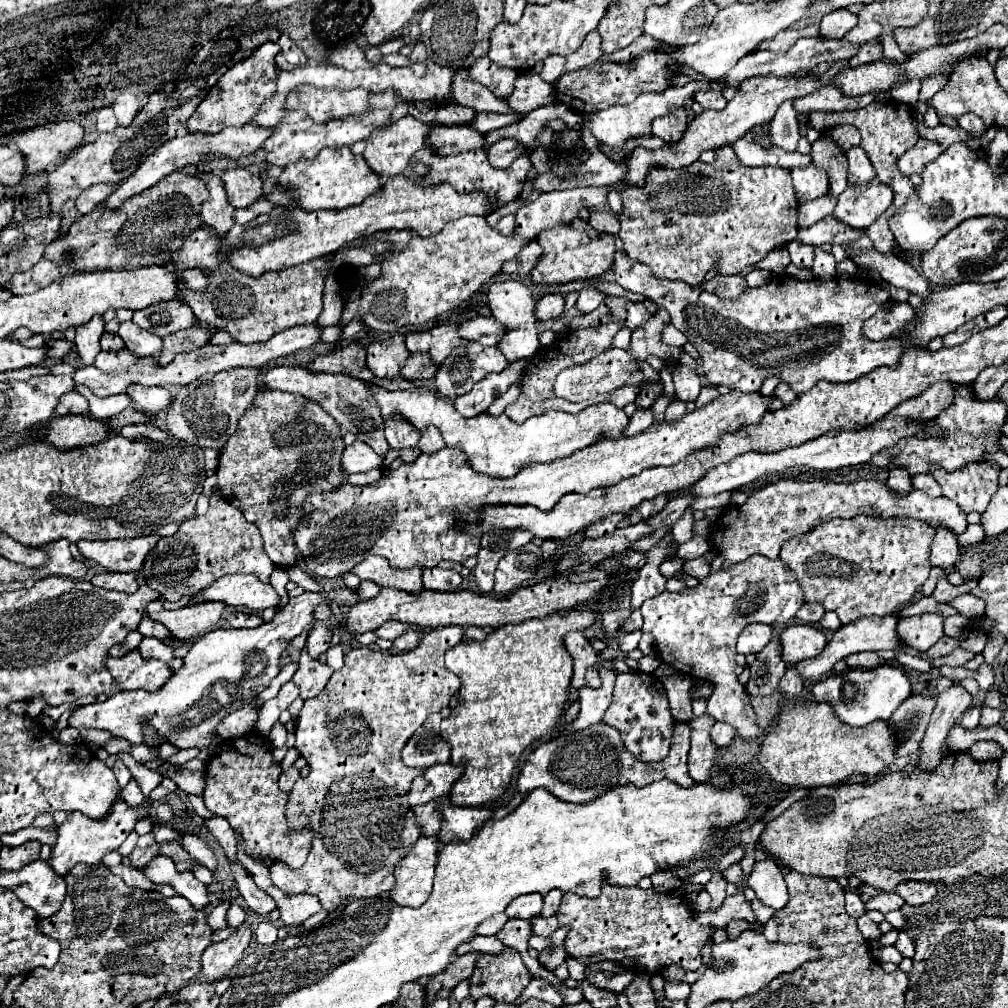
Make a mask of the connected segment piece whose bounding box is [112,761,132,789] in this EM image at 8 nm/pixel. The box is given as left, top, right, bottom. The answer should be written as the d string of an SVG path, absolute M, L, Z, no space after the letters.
M116 761L116 763L114 763L114 767L112 767L112 771L114 771L114 775L116 775L116 779L118 779L120 787L124 789L124 787L128 785L128 781L132 779L132 775L130 775L128 767L126 767L122 761Z

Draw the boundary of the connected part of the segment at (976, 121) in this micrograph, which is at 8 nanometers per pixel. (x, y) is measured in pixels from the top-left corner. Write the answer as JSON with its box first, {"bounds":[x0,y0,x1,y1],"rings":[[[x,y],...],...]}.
{"bounds":[956,113,986,137],"rings":[[[964,113],[964,115],[960,115],[956,121],[958,121],[958,125],[960,125],[962,129],[970,131],[970,135],[974,135],[974,137],[982,137],[984,131],[986,131],[984,121],[982,121],[980,117],[972,115],[972,113]]]}

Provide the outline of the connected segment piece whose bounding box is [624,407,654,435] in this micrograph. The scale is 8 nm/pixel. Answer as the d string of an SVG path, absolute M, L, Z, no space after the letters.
M650 407L650 409L638 409L638 411L632 415L632 425L628 425L628 431L624 431L624 435L644 431L644 427L650 427L652 421L654 421L652 407Z

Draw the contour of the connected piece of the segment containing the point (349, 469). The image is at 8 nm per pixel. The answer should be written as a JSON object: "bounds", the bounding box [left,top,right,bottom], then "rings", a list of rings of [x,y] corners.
{"bounds":[342,441,384,473],"rings":[[[354,441],[344,449],[342,455],[344,461],[344,473],[360,473],[360,471],[370,471],[376,467],[382,467],[384,457],[378,455],[368,443],[364,441]]]}

